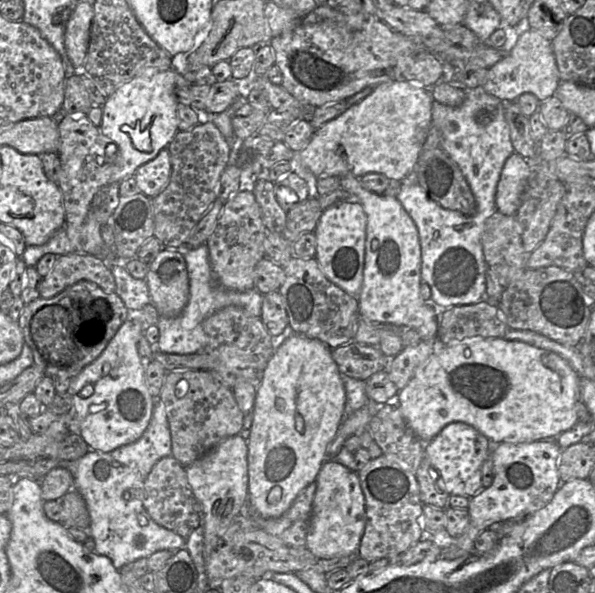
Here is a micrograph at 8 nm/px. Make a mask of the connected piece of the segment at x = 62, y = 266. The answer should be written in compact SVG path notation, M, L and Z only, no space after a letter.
M73 252L58 256L51 271L42 279L40 297L53 298L82 280L97 284L105 293L116 293L111 266L98 256Z

